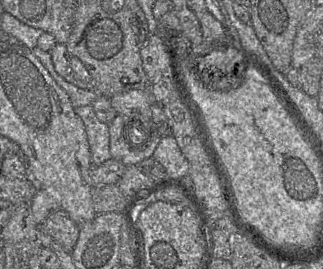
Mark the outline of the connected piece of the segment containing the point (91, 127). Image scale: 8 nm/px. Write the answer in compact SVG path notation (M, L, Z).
M92 105L75 108L75 113L84 124L93 164L111 159L109 124L96 117Z

